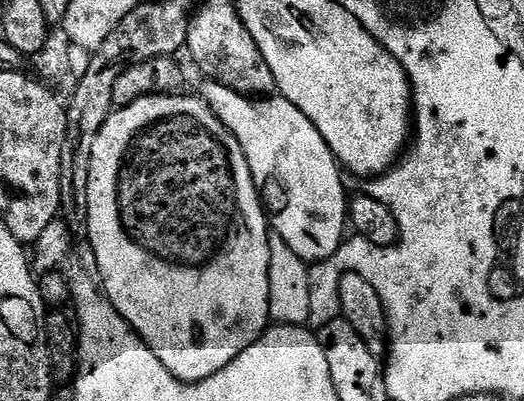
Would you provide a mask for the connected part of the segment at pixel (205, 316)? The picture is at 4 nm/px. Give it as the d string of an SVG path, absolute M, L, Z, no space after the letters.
M150 93L134 101L127 101L118 110L108 114L106 122L95 131L94 138L90 141L90 158L86 161L86 233L90 236L90 249L94 252L98 277L102 280L101 292L112 308L139 334L169 373L182 380L189 380L205 374L211 366L223 360L222 352L225 351L226 344L241 331L242 325L262 327L267 324L270 317L267 268L270 265L269 240L272 233L268 228L262 198L258 196L258 189L248 171L247 160L240 151L240 143L236 143L234 136L201 96L184 94Z

